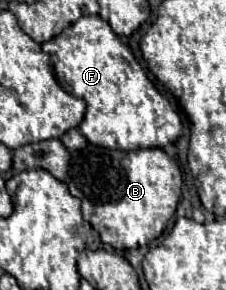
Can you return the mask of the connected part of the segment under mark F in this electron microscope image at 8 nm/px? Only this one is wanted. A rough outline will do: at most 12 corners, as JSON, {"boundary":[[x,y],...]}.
{"boundary":[[101,16],[43,42],[87,102],[79,130],[115,150],[165,148],[179,114]]}

